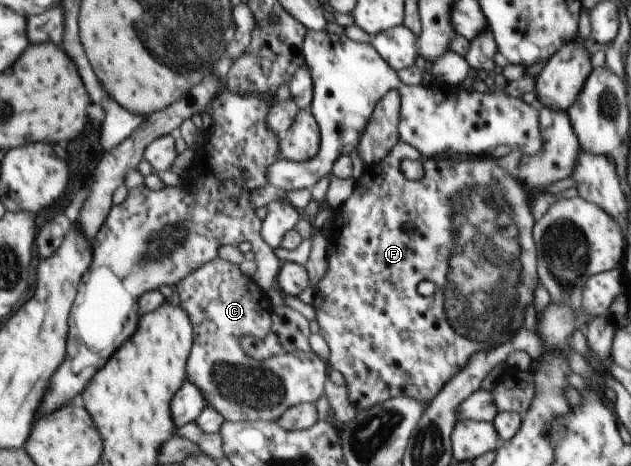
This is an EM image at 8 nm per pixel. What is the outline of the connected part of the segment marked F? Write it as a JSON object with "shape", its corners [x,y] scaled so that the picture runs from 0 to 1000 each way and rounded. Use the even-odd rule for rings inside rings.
{"shape":[[[639,298],[626,309],[626,315],[601,348],[597,354],[585,354],[578,358],[575,373],[569,384],[561,388],[561,410],[553,429],[534,453],[531,453],[526,470],[525,485],[521,487],[521,496],[518,496],[518,517],[521,524],[520,530],[520,564],[518,564],[518,586],[509,605],[502,612],[499,620],[499,637],[493,655],[499,663],[502,674],[501,687],[506,693],[506,717],[512,721],[515,734],[521,742],[521,751],[525,753],[525,766],[518,775],[521,790],[526,794],[536,794],[537,800],[544,805],[547,813],[547,828],[552,837],[552,852],[556,861],[556,867],[564,876],[566,882],[582,880],[593,869],[607,865],[610,858],[620,854],[631,854],[632,850],[648,850],[655,856],[659,856],[662,863],[672,863],[678,867],[697,839],[699,833],[723,803],[727,800],[745,773],[745,766],[762,751],[775,751],[778,747],[784,747],[794,738],[807,736],[810,732],[813,717],[824,706],[830,695],[832,665],[837,655],[845,655],[845,629],[848,624],[848,616],[851,616],[853,605],[853,582],[851,582],[851,536],[846,519],[845,491],[849,481],[849,470],[843,459],[840,446],[840,427],[845,427],[846,412],[842,410],[837,401],[832,401],[823,384],[816,378],[808,378],[803,369],[799,369],[797,363],[784,363],[784,341],[773,330],[759,335],[750,335],[746,341],[743,339],[731,339],[724,337],[699,337],[696,341],[689,339],[674,339],[670,341],[669,328],[656,315],[651,315],[647,307],[642,307]],[[639,341],[662,341],[669,345],[670,354],[670,378],[664,386],[648,386],[642,382],[642,376],[635,369],[635,345]],[[667,603],[686,603],[689,607],[693,620],[688,624],[688,631],[683,631],[680,637],[670,635],[661,627],[661,612],[667,607]]]}

